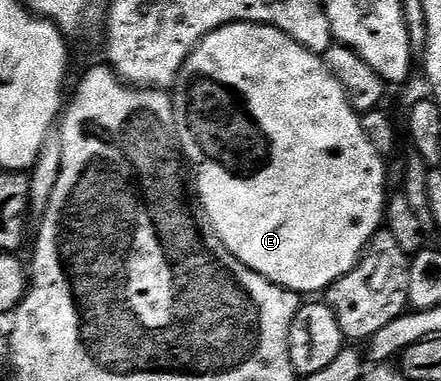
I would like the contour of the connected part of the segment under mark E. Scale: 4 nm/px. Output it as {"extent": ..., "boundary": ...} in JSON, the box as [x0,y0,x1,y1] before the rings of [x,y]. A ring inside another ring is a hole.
{"extent":[172,22,388,296],"boundary":[[[257,22],[226,24],[207,34],[190,52],[176,78],[172,103],[180,147],[184,150],[185,159],[194,167],[194,185],[200,204],[222,244],[226,244],[226,248],[230,248],[230,252],[234,252],[234,256],[238,256],[242,264],[261,274],[266,280],[301,296],[316,296],[319,295],[316,294],[319,290],[320,293],[327,291],[329,286],[346,276],[346,272],[354,269],[360,255],[367,250],[369,240],[384,222],[388,184],[386,162],[374,148],[374,144],[366,140],[366,132],[362,132],[360,123],[361,115],[352,109],[342,84],[328,71],[321,55],[311,54],[293,38],[273,26],[263,26]]]}

